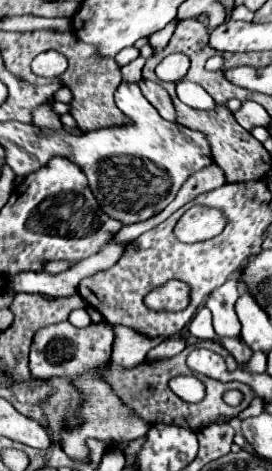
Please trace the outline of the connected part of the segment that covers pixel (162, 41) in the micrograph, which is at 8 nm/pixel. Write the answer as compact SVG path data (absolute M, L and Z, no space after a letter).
M174 20L170 26L166 26L162 32L158 32L158 34L152 34L152 36L148 38L148 44L152 46L154 54L162 52L162 50L168 46L168 42L170 42L170 36L172 36L172 32L174 32L174 26L176 26L176 20Z

